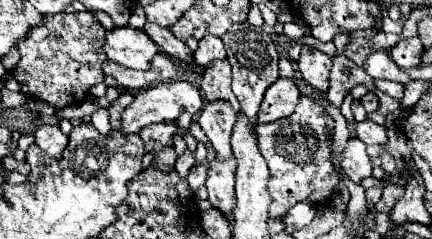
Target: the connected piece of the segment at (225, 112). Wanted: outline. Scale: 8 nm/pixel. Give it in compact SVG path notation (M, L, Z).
M216 101L216 103L206 103L202 113L204 115L198 117L198 123L204 129L208 141L212 143L214 157L222 161L230 159L232 157L230 137L232 137L232 127L236 123L236 111L226 101Z

